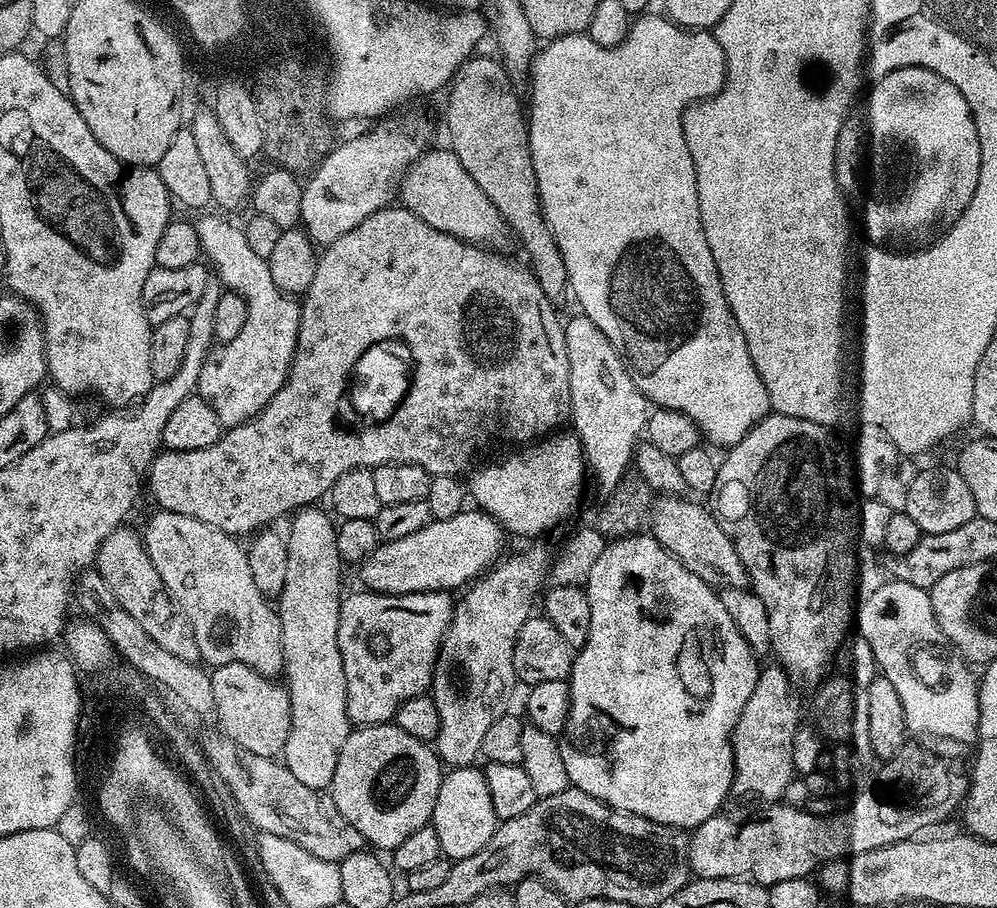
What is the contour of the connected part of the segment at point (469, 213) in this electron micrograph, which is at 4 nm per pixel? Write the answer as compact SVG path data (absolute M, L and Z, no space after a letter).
M447 147L425 150L420 153L398 181L398 200L426 226L442 230L470 244L496 246L506 234L506 225L491 199L463 168L453 151Z

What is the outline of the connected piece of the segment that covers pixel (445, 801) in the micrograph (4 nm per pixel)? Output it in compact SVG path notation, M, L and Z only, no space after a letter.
M479 767L454 768L443 773L430 822L434 830L438 830L441 853L453 862L478 854L478 850L490 842L498 821L494 814L494 802L490 802L486 778Z

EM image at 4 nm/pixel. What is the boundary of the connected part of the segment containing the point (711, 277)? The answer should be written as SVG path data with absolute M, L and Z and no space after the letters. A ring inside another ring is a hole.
M644 14L639 17L640 20L629 27L626 38L618 46L607 48L606 46L598 46L598 42L591 40L587 34L577 34L574 36L559 36L557 40L549 40L537 51L532 58L532 66L530 69L530 81L532 80L532 89L528 92L528 102L526 98L526 119L529 138L529 153L533 160L533 170L537 180L537 194L540 196L540 209L544 214L544 221L548 224L553 234L553 241L557 243L558 250L561 251L562 259L566 264L566 274L568 275L568 287L571 295L576 295L576 300L580 303L579 311L590 318L590 322L594 322L594 326L598 326L598 330L602 330L602 334L606 334L606 338L610 338L610 342L615 346L617 352L624 357L629 369L634 373L636 387L640 389L647 400L653 405L669 408L675 412L684 412L685 415L691 416L696 427L700 429L703 439L709 445L724 444L723 446L731 446L742 442L742 438L751 430L751 428L759 421L769 415L770 405L768 403L768 391L762 382L762 378L758 374L758 370L754 366L754 362L748 353L746 340L742 338L742 330L738 330L734 314L730 310L730 306L726 302L726 294L722 290L722 278L718 274L718 266L714 266L714 254L710 254L710 242L706 242L706 234L702 230L702 214L698 210L698 186L696 185L696 175L694 174L694 158L690 158L690 146L686 146L686 134L684 133L684 117L682 115L685 107L693 102L708 100L711 96L717 96L724 88L724 75L726 74L726 58L722 54L722 46L716 41L715 35L708 30L689 30L681 28L679 24L672 23L671 20L663 15L652 16L653 14Z

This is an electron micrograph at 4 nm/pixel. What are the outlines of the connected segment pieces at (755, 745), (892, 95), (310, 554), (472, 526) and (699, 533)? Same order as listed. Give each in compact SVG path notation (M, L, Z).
M779 666L761 667L760 677L754 686L754 694L742 706L742 714L732 731L732 753L734 754L734 778L732 779L733 797L740 800L757 800L760 806L767 806L785 799L784 791L792 784L792 776L796 772L794 754L792 753L792 739L798 725L801 723L800 712L796 709L796 700L792 697L792 684L787 672Z
M899 68L890 74L879 77L875 81L872 93L867 93L869 112L866 116L868 124L872 124L872 132L876 136L888 136L888 132L896 132L896 136L924 136L924 140L912 140L912 148L916 148L916 160L920 160L920 168L916 168L916 180L912 180L912 188L908 188L908 200L900 200L900 204L880 204L880 200L864 200L864 192L860 192L860 156L864 156L864 140L860 140L860 128L851 128L845 123L838 134L836 143L836 181L845 197L851 198L858 205L860 220L864 223L864 232L869 241L884 246L887 240L916 240L924 236L936 223L940 216L955 217L963 212L970 202L974 190L978 186L980 173L980 139L976 123L972 117L966 98L946 78L934 74L925 68Z
M309 506L299 509L287 521L286 582L278 597L284 651L283 675L288 676L286 687L292 715L292 729L286 738L282 762L290 774L294 774L294 778L299 778L305 786L323 789L332 783L338 754L350 731L346 710L346 674L342 670L342 654L338 650L342 561L336 541L337 525L333 517L325 512L320 506Z
M465 510L454 514L454 518L445 520L433 519L426 526L422 526L422 530L406 534L406 538L377 543L376 549L358 565L360 580L364 583L361 585L367 591L385 592L391 596L411 592L439 592L460 587L463 589L469 582L488 572L501 559L500 551L504 548L504 539L506 533L499 522L479 510Z
M657 495L652 502L650 513L650 532L656 541L664 547L690 574L698 574L702 582L710 587L723 590L726 588L747 588L750 581L748 571L742 566L742 558L738 558L738 550L734 550L734 542L722 530L720 521L707 507L691 504L687 498L670 495Z

